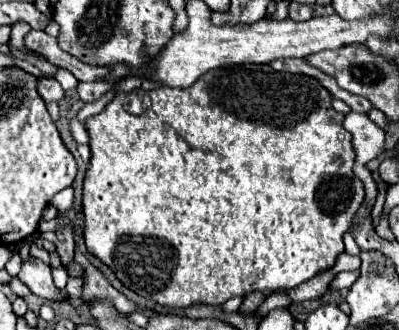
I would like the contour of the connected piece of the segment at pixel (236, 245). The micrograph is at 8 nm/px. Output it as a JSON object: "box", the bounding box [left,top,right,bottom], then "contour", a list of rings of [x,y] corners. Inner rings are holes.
{"box":[83,65,365,307],"contour":[[[233,65],[205,73],[197,85],[187,89],[155,87],[147,91],[151,107],[143,115],[131,115],[123,109],[121,97],[115,95],[107,107],[87,119],[85,127],[91,137],[91,165],[83,183],[83,215],[85,215],[85,247],[91,255],[113,269],[125,287],[137,295],[169,307],[189,307],[195,303],[221,305],[231,297],[245,297],[251,291],[273,293],[277,289],[291,289],[315,277],[323,269],[331,269],[335,257],[343,251],[343,235],[353,225],[353,219],[363,203],[365,187],[355,177],[355,149],[349,133],[343,127],[343,113],[331,107],[331,93],[309,75],[293,75],[275,71],[269,65]]]}

